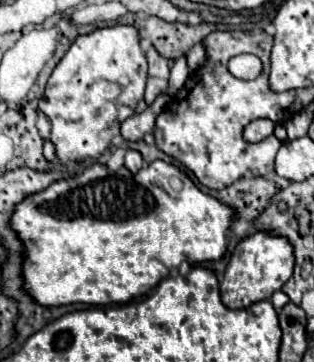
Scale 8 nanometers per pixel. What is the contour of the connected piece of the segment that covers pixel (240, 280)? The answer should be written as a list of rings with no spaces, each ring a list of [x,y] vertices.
[[[256,231],[248,237],[244,237],[224,271],[224,279],[220,283],[222,303],[228,309],[246,309],[256,301],[270,299],[270,295],[284,287],[284,283],[292,277],[292,263],[296,263],[294,257],[294,245],[284,235],[272,235],[270,231]]]

